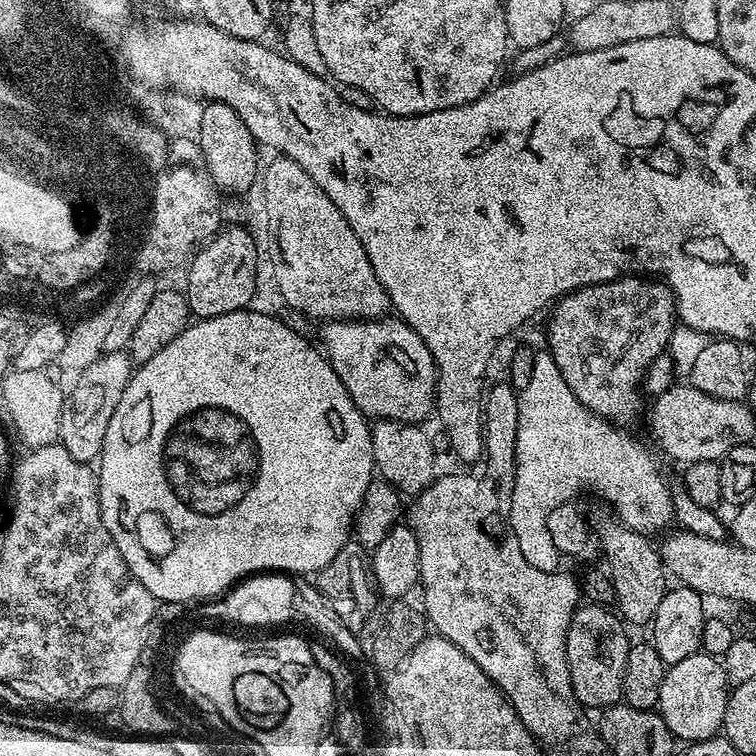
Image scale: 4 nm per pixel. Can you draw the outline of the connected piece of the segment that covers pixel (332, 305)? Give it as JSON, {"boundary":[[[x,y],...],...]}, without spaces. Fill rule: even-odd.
{"boundary":[[[277,155],[262,168],[264,204],[262,211],[271,215],[276,234],[280,284],[284,295],[296,308],[304,308],[309,321],[378,320],[389,315],[392,303],[387,290],[378,282],[358,234],[346,222],[342,210],[326,198],[322,186],[290,158]]]}

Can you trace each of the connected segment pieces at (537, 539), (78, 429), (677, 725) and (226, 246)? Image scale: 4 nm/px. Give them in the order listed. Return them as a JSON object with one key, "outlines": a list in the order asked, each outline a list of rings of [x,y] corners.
{"outlines":[[[[541,357],[536,369],[535,379],[532,379],[531,387],[524,393],[524,412],[520,425],[519,436],[519,480],[514,486],[512,495],[512,509],[508,523],[512,526],[512,534],[518,538],[518,546],[522,546],[522,558],[530,562],[530,566],[538,566],[538,570],[547,572],[557,571],[561,567],[562,557],[550,539],[546,530],[546,521],[550,513],[558,510],[558,506],[573,503],[583,492],[597,492],[608,504],[616,507],[619,519],[627,528],[635,532],[653,534],[663,533],[669,523],[673,523],[675,512],[672,505],[672,490],[669,481],[664,481],[660,468],[656,465],[654,457],[648,453],[648,448],[640,440],[631,436],[631,431],[617,426],[610,420],[603,420],[601,416],[590,415],[591,410],[584,412],[586,406],[578,402],[574,396],[574,390],[566,386],[566,378],[562,376],[562,370],[553,365],[547,357]]],[[[127,351],[112,352],[98,357],[75,377],[76,385],[64,397],[58,443],[70,450],[70,455],[78,458],[78,462],[92,464],[99,461],[102,442],[106,442],[106,426],[110,426],[110,418],[118,402],[122,402],[122,394],[133,371],[132,358]]],[[[701,650],[690,654],[690,658],[682,658],[682,662],[665,671],[658,711],[677,741],[705,740],[717,735],[724,727],[729,691],[723,663]]],[[[239,231],[225,233],[215,244],[202,243],[198,257],[192,270],[192,286],[186,291],[189,313],[205,320],[243,312],[244,300],[253,291],[253,247],[248,236]]]]}

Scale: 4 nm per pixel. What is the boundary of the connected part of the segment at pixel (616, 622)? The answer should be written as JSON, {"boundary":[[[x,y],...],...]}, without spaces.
{"boundary":[[[588,602],[577,607],[576,613],[572,615],[564,653],[570,666],[572,689],[585,709],[603,710],[623,701],[624,671],[630,647],[630,639],[623,627],[625,625],[621,617],[608,606]]]}

